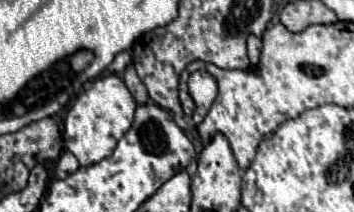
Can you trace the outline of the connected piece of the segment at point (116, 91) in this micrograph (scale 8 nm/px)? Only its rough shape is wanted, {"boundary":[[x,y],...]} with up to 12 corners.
{"boundary":[[116,73],[78,95],[64,147],[82,167],[112,155],[136,101]]}

